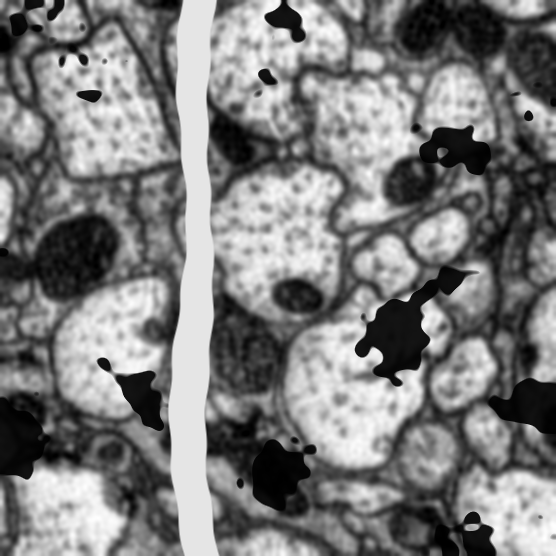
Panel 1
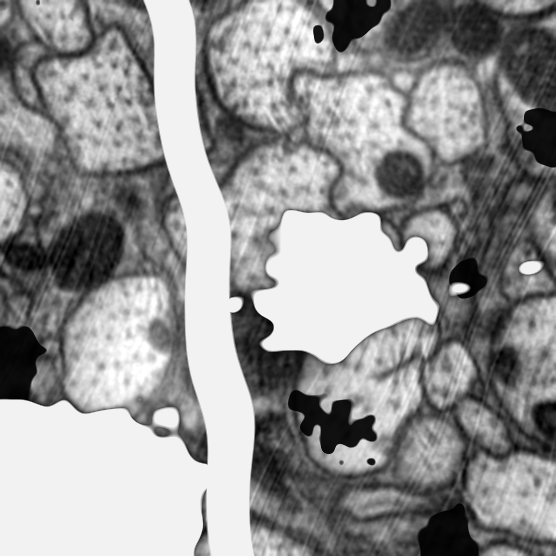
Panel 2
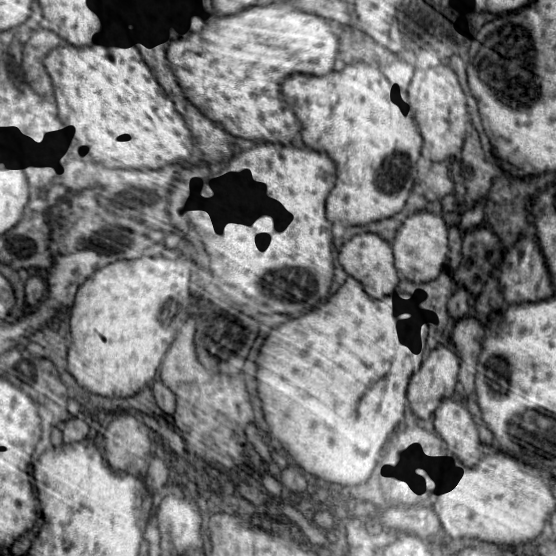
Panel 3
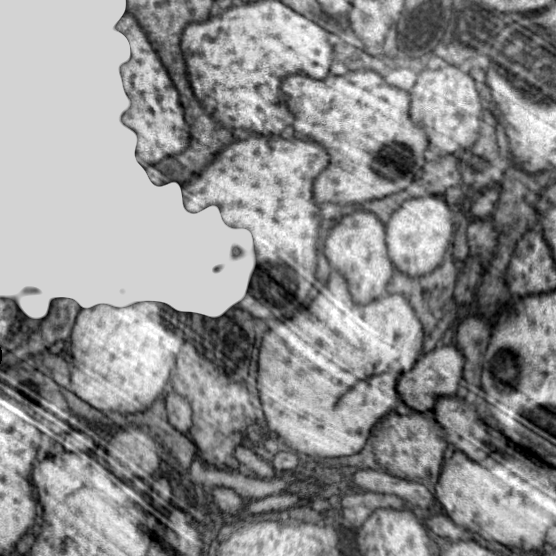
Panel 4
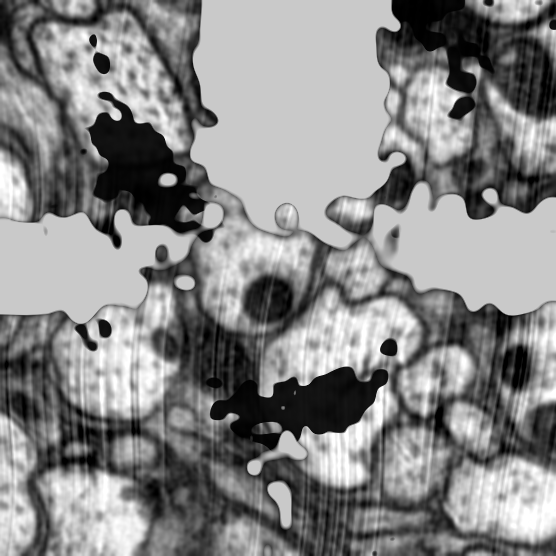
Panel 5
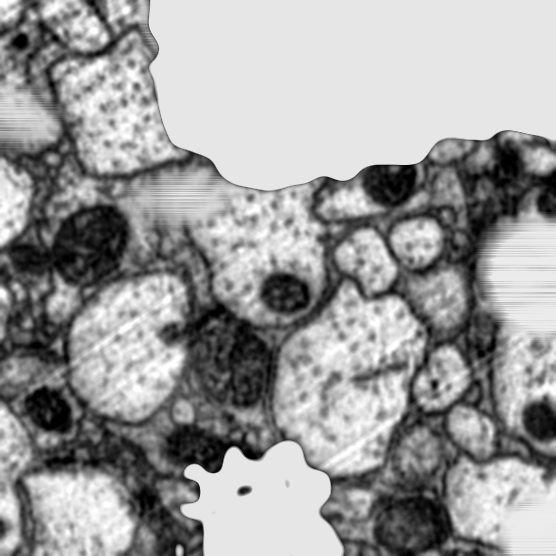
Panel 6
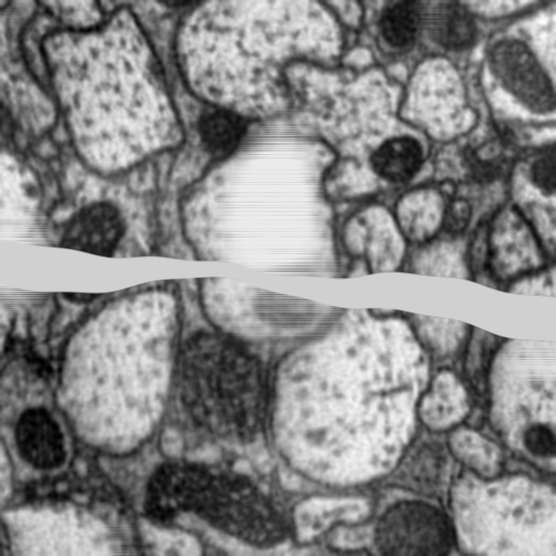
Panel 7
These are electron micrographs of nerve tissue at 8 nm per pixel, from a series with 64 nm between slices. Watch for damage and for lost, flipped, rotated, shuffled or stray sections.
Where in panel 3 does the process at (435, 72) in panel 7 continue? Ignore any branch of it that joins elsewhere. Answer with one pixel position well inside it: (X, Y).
(439, 106)

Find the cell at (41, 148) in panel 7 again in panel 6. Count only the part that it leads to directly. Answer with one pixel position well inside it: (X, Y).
(51, 158)

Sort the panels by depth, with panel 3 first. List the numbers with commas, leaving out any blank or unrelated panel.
3, 4, 5, 2, 1, 6, 7

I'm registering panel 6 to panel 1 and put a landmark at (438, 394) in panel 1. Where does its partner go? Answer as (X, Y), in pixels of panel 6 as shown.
(419, 396)

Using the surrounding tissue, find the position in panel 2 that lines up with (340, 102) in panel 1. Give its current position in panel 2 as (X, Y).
(330, 99)

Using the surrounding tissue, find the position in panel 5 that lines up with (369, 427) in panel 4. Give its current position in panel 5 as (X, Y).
(370, 447)

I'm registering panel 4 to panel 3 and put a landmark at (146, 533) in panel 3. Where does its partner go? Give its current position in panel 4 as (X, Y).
(153, 548)

